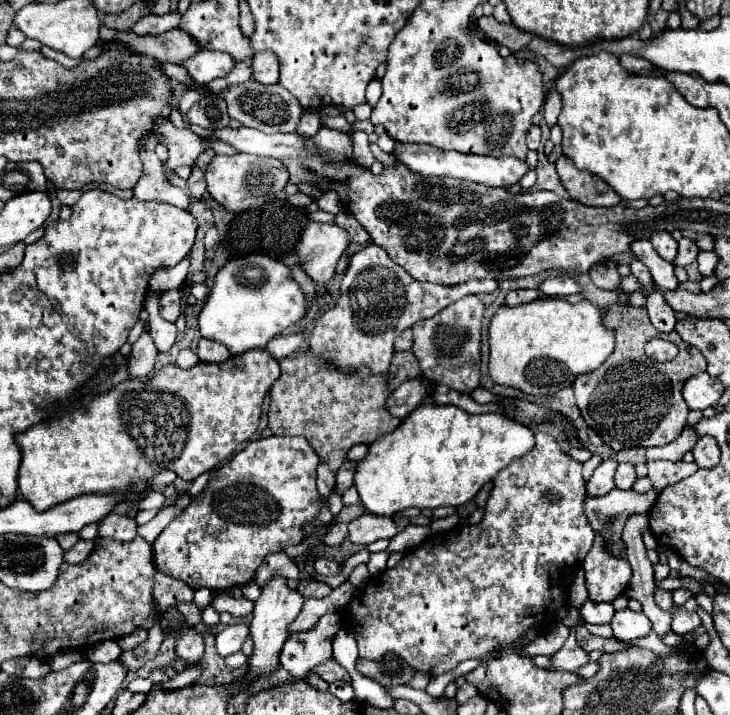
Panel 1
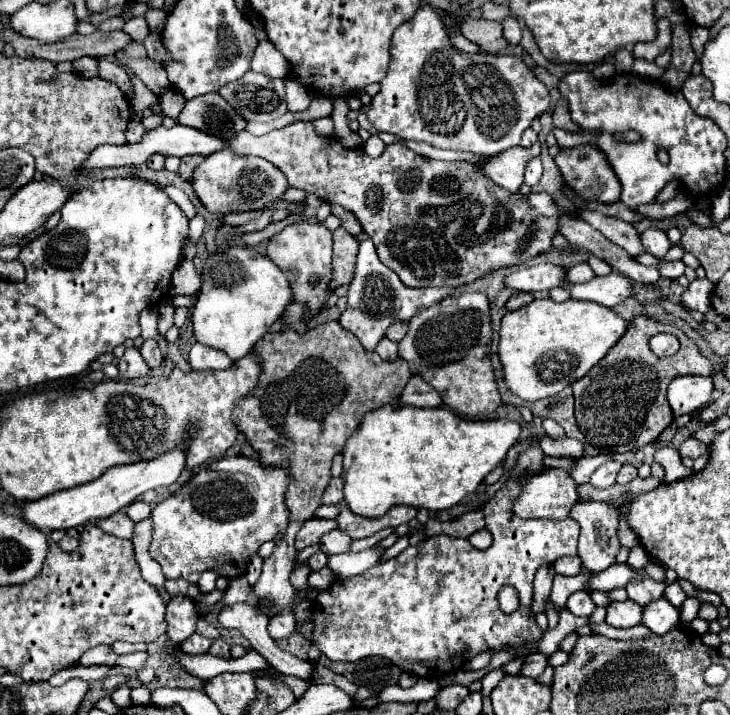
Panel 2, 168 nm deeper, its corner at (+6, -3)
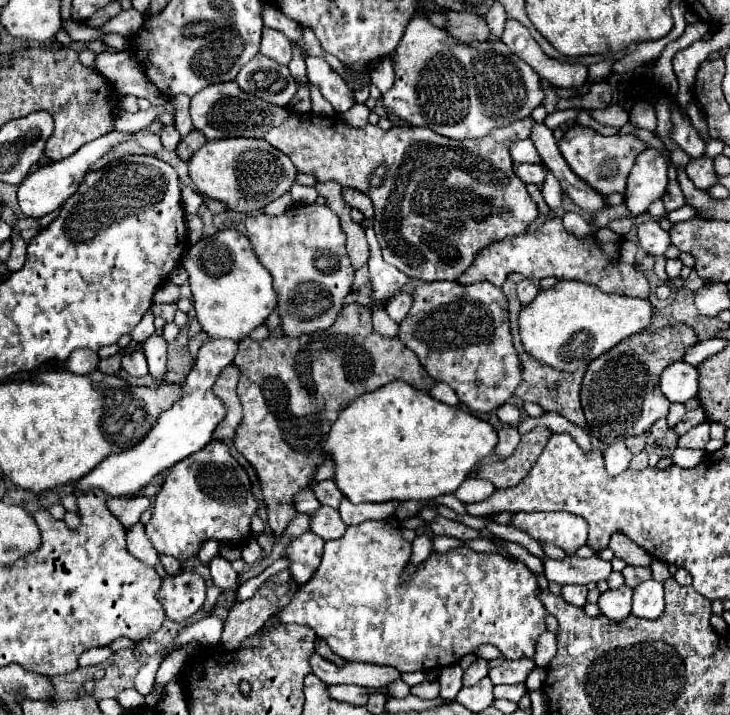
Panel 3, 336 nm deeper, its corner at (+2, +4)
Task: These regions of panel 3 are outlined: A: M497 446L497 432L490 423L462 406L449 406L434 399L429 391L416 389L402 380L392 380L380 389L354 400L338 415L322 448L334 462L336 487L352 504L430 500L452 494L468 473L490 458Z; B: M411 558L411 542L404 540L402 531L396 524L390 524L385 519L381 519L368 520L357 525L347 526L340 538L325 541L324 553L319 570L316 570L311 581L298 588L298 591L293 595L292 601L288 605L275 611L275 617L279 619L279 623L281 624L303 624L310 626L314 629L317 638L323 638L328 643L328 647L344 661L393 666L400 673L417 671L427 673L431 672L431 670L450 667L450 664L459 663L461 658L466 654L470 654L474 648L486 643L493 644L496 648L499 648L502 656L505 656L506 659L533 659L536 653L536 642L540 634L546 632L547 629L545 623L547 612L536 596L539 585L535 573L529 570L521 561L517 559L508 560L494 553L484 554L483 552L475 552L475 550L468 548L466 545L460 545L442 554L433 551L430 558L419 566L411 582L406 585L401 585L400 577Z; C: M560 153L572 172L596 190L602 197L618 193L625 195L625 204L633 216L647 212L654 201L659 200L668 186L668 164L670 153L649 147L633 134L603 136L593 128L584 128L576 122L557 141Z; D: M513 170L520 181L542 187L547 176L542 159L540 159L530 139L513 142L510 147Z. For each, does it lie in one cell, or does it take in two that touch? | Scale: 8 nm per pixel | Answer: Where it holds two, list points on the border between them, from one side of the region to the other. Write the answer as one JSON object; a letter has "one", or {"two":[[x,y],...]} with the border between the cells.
{"A":"one","B":"one","C":{"two":[[649,147],[634,160],[626,181],[625,194]]},"D":{"two":[[514,163],[539,162],[542,164]]}}

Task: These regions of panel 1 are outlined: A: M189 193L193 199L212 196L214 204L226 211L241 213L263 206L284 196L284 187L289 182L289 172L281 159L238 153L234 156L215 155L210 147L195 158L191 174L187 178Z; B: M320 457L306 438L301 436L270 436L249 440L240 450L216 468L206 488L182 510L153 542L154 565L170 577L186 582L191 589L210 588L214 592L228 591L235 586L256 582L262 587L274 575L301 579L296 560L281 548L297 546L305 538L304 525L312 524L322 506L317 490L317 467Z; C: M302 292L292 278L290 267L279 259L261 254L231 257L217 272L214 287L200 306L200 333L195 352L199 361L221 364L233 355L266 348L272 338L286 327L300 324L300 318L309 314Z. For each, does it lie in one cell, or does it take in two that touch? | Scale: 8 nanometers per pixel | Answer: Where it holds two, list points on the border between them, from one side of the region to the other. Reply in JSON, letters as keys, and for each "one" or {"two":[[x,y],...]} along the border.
{"A":{"two":[[215,155],[209,161],[204,171],[206,193]]},"B":{"two":[[280,551],[268,553],[264,557],[256,569],[253,581]]},"C":{"two":[[199,336],[222,343],[232,355]]}}

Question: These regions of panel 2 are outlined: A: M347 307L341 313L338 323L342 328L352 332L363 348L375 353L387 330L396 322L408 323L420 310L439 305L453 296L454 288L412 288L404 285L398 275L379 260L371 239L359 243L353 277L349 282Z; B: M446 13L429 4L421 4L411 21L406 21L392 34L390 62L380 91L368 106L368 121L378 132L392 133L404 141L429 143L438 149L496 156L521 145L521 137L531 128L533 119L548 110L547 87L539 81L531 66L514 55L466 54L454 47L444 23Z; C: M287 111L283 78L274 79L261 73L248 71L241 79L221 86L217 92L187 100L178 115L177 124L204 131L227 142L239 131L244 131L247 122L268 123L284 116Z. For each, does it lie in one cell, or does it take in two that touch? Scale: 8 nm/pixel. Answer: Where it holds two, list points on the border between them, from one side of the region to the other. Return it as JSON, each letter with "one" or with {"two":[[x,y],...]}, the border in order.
{"A":"one","B":"one","C":{"two":[[217,92],[232,107],[247,121]]}}

